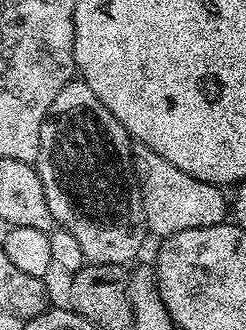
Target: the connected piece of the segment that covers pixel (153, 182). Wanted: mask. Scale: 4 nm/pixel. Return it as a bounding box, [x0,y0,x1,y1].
[132,142,228,237]

